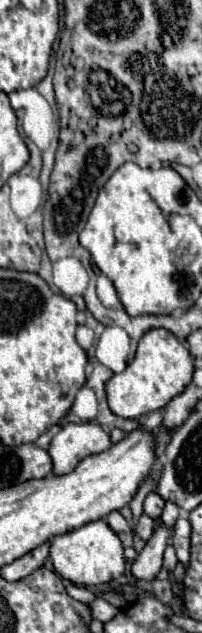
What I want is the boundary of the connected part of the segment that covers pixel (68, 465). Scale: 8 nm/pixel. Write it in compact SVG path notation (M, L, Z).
M95 422L81 424L65 424L49 446L49 456L53 458L53 472L67 474L71 472L83 458L91 454L99 454L111 448L109 430Z

